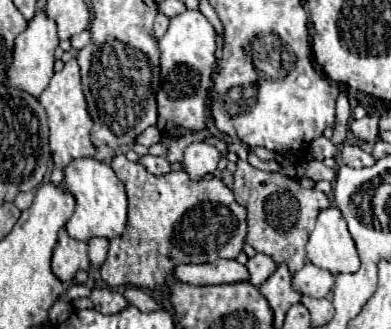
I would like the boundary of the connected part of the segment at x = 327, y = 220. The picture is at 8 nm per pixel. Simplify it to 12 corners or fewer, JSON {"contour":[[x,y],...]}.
{"contour":[[342,213],[318,215],[306,245],[310,263],[332,275],[360,269]]}

